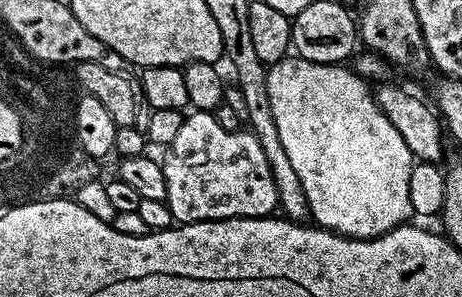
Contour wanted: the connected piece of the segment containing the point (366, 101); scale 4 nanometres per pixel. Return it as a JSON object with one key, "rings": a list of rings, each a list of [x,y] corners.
{"rings":[[[287,56],[267,69],[266,83],[268,84],[268,104],[272,104],[272,117],[276,119],[276,132],[280,136],[280,144],[284,144],[284,152],[288,152],[288,160],[292,160],[292,168],[296,168],[296,176],[300,176],[300,184],[304,184],[304,196],[308,196],[310,218],[317,225],[323,230],[333,230],[334,233],[342,234],[346,238],[375,238],[411,221],[414,209],[412,200],[408,196],[408,180],[412,176],[416,159],[408,148],[408,144],[404,144],[400,132],[396,132],[392,120],[384,116],[384,112],[378,106],[375,91],[366,87],[369,86],[367,79],[360,77],[354,73],[353,69],[342,64],[325,66],[297,56]]]}

